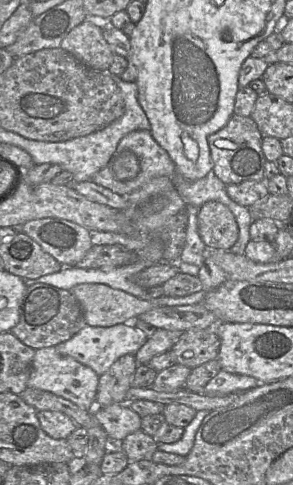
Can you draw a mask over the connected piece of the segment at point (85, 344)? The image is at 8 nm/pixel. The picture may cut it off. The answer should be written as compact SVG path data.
M133 322L109 327L86 325L72 338L56 345L55 348L59 353L71 356L80 363L90 367L100 376L120 357L126 354L135 355L147 339L145 333L134 326Z

